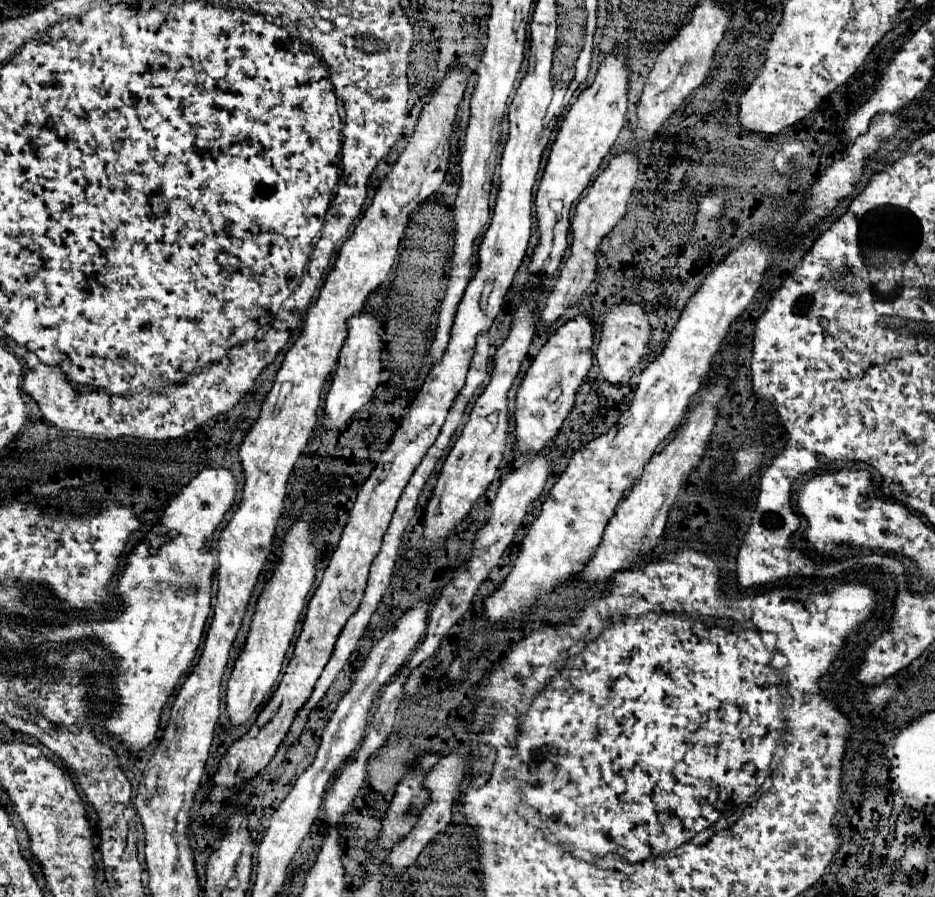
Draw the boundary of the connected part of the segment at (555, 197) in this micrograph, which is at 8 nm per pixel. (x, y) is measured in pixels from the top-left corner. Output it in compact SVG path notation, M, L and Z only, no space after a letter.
M609 53L601 63L593 85L587 87L567 111L563 125L557 133L557 139L551 147L551 155L535 197L539 243L529 263L531 281L539 275L553 277L555 271L559 269L559 263L567 251L571 207L587 189L587 185L593 179L593 173L599 169L603 157L613 147L619 131L625 125L625 111L627 111L627 67L623 55Z

